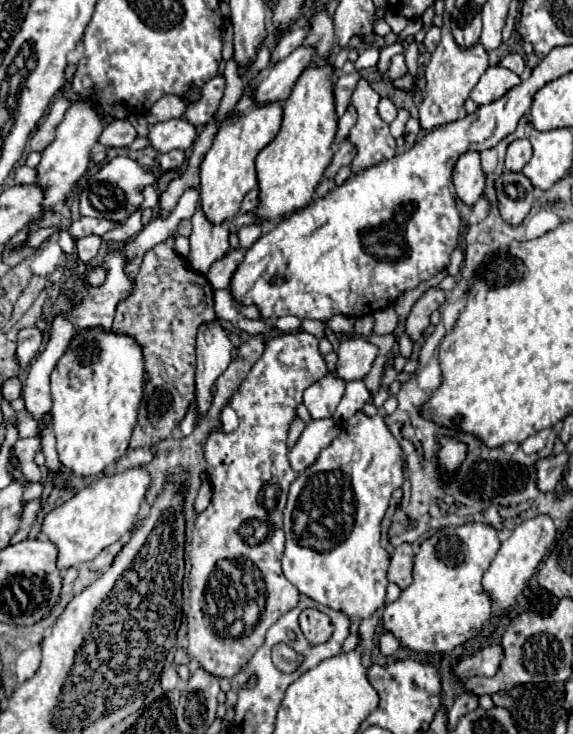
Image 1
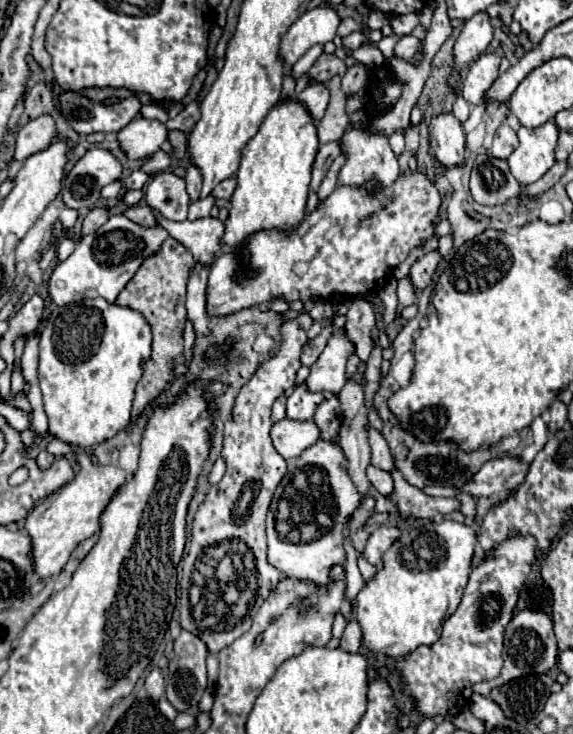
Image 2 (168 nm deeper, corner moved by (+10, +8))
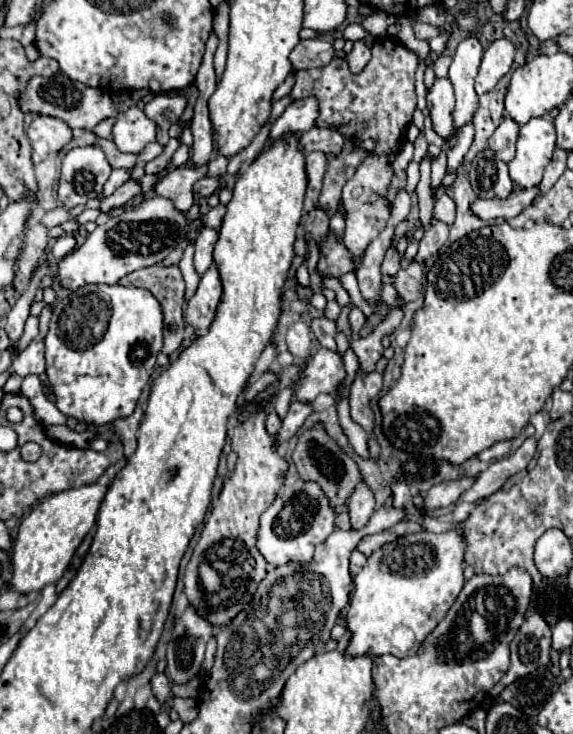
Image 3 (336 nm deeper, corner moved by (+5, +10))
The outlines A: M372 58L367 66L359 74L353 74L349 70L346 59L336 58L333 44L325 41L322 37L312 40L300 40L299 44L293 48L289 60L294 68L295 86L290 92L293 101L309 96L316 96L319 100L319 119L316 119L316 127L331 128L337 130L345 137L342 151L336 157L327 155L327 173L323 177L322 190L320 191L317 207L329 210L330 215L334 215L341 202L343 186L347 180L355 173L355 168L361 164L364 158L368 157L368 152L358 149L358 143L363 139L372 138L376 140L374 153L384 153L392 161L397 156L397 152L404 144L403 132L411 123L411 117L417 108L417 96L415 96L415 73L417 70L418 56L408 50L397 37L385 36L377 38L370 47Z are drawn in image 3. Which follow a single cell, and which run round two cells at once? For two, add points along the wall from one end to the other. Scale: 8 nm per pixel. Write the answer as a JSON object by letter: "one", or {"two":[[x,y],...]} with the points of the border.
{"A":{"two":[[335,58],[321,67],[297,69],[294,71]]}}

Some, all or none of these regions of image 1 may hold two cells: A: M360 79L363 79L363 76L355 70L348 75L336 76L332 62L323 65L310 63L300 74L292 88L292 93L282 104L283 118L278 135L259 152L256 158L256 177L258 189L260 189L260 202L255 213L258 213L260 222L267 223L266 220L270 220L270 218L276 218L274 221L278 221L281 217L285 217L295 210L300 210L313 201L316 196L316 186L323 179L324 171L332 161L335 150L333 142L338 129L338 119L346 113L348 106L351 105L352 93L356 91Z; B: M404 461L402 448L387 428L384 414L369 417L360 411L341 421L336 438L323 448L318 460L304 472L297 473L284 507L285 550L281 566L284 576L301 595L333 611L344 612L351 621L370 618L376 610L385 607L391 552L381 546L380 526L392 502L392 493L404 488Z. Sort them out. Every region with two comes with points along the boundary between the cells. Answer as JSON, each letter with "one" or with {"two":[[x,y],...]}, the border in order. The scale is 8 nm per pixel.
{"A":{"two":[[337,76],[333,92],[335,113],[339,116]]},"B":"one"}

